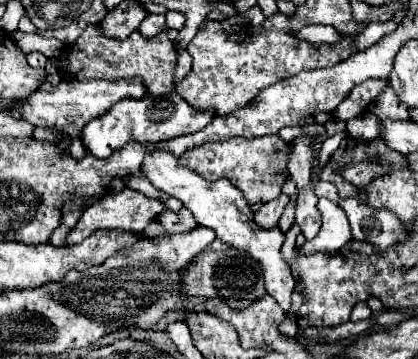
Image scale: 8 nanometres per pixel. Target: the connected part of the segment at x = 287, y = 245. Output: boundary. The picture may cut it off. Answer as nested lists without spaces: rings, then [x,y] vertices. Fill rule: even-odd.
[[[294,224],[292,228],[286,233],[286,239],[281,249],[281,253],[284,259],[291,260],[295,257],[295,240],[300,233],[301,229],[297,224]]]

